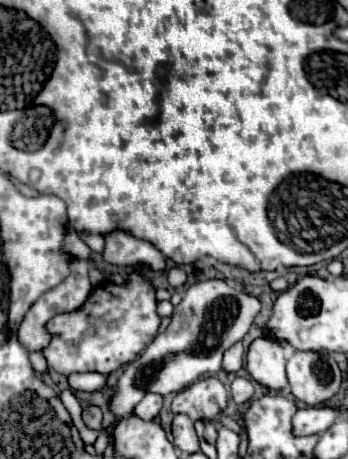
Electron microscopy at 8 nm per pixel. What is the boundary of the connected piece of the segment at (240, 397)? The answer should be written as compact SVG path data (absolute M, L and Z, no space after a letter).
M237 377L233 383L231 383L231 397L237 405L245 405L251 401L253 397L253 385L245 379L245 377Z

